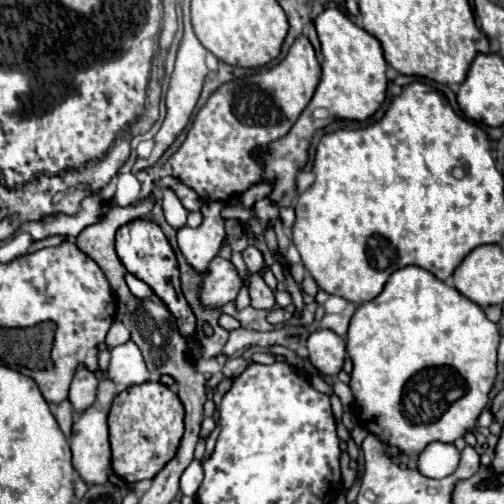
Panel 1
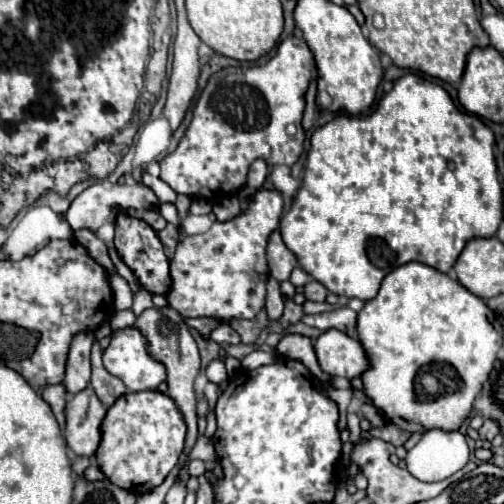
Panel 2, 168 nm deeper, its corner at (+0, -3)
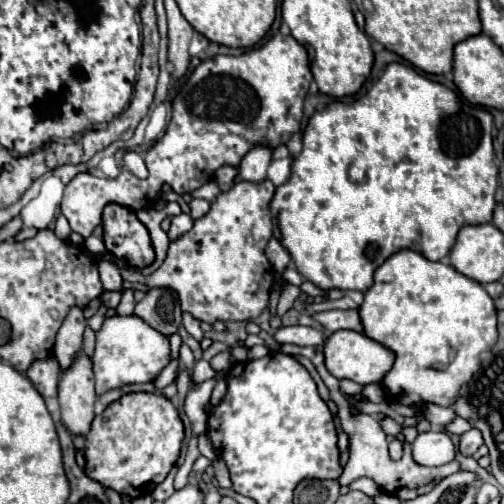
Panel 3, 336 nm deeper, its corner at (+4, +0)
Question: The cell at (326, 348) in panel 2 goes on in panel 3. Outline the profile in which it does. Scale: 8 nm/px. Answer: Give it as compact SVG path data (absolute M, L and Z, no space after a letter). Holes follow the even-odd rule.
M355 330L333 332L325 344L325 366L339 380L349 378L357 384L381 384L381 380L391 370L393 362L395 362L395 354L389 348Z

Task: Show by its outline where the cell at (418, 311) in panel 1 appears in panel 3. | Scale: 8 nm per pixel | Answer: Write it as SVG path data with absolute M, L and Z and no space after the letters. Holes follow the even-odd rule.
M409 248L395 252L375 270L375 284L365 292L359 316L365 334L395 352L395 364L383 378L383 386L387 394L395 394L395 402L399 404L419 406L421 402L435 402L439 406L451 406L459 388L479 370L481 352L491 350L497 342L497 310L483 284L463 276L453 266L431 262ZM451 350L457 350L453 360L449 358Z

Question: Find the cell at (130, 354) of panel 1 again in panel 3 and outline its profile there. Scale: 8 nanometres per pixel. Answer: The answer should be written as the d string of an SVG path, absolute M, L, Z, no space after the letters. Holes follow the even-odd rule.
M113 316L105 318L101 330L95 332L97 344L93 354L93 372L95 372L95 390L101 396L107 390L121 388L125 384L145 384L159 376L159 372L169 364L169 338L155 328L151 328L143 318L131 316Z

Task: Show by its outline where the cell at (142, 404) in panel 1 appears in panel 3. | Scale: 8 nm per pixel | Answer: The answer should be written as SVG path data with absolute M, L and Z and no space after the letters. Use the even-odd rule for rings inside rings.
M135 392L135 394L125 394L117 402L111 402L103 414L95 416L91 430L85 436L85 474L105 488L111 488L119 492L123 498L141 498L149 496L157 484L165 480L165 476L171 472L175 466L179 454L181 454L181 444L183 444L183 422L177 414L177 408L161 394L147 394L147 392Z

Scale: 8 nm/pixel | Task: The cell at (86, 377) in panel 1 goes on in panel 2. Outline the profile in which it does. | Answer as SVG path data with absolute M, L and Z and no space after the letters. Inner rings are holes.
M91 331L79 333L71 341L71 351L69 351L69 359L67 359L67 371L65 371L63 385L73 395L83 391L89 385L89 379L91 379L89 355L91 355L93 341L95 341L95 337Z

